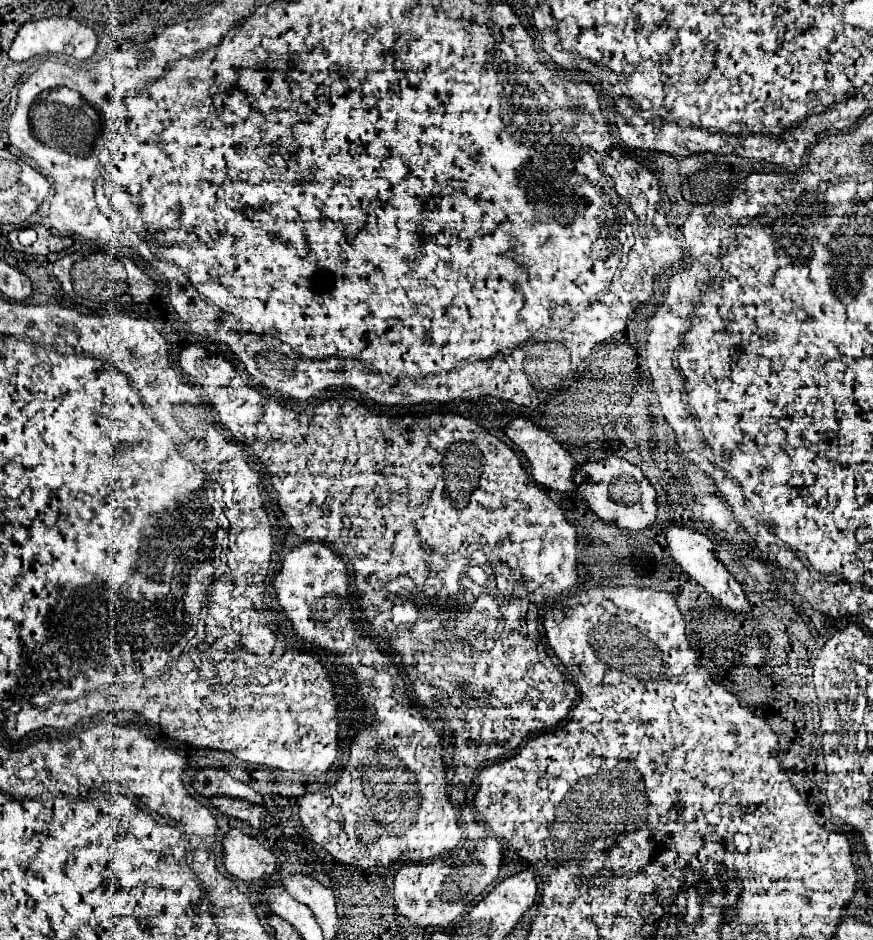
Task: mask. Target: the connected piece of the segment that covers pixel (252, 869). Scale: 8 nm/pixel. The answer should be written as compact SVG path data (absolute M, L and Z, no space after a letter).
M230 829L222 839L224 867L228 873L244 881L270 879L276 871L276 859L272 851L262 847L244 829Z

